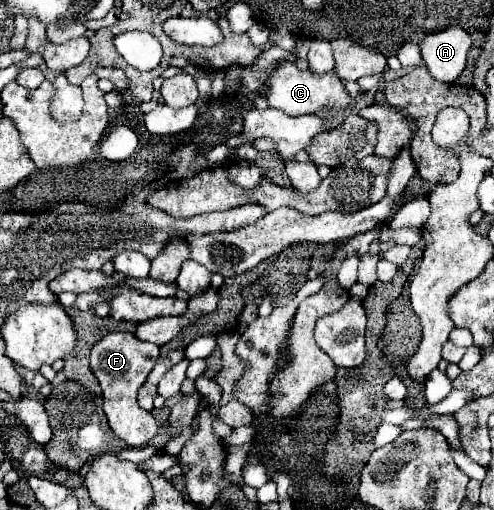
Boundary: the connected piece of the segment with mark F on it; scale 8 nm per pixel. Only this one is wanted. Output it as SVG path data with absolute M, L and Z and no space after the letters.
M110 332L98 344L94 344L90 352L90 368L102 386L102 400L104 400L102 408L110 422L110 428L118 438L122 438L134 448L146 446L150 438L156 436L158 428L167 428L171 437L180 434L182 429L180 422L174 425L168 422L156 422L156 418L148 410L138 406L138 390L152 372L154 362L158 362L158 356L160 356L160 348L156 344L142 342L128 332Z

